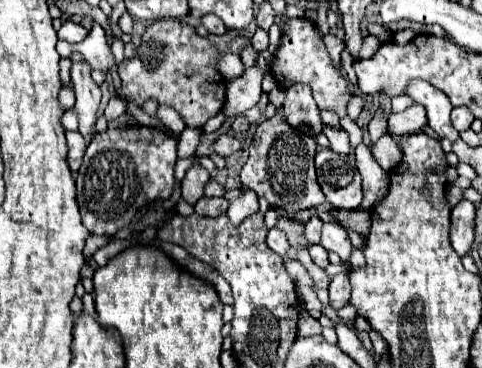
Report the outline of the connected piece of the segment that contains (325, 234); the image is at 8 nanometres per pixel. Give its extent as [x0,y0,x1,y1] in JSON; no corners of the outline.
[321,223,353,261]

